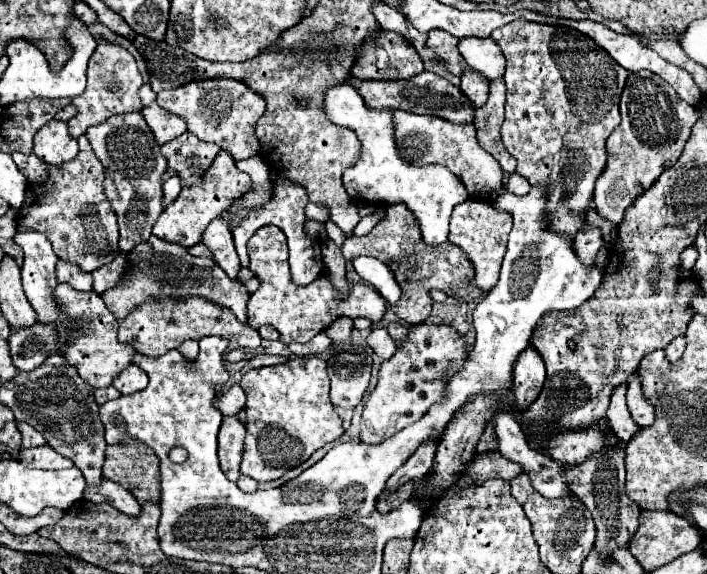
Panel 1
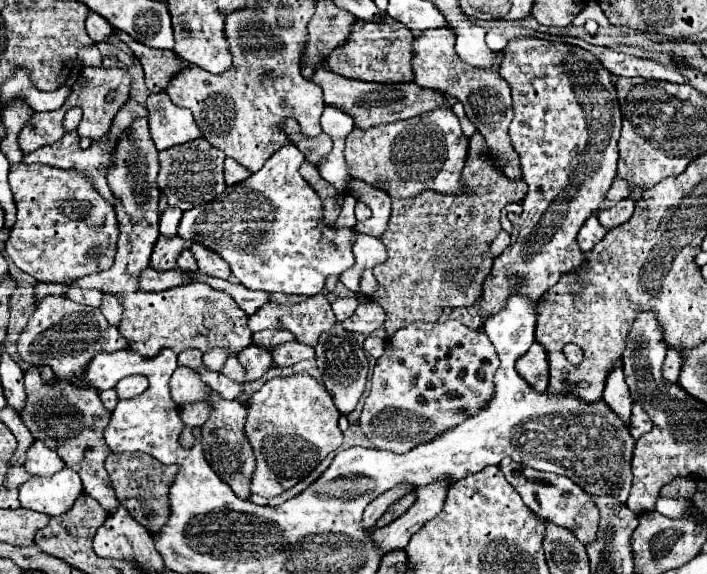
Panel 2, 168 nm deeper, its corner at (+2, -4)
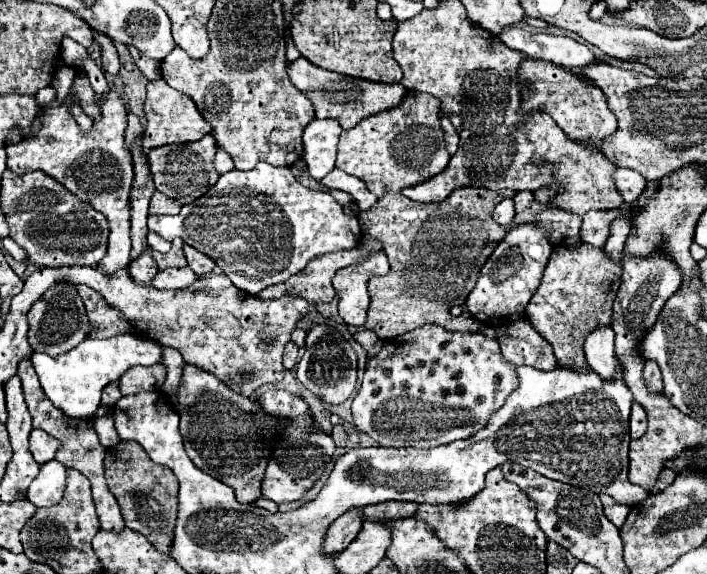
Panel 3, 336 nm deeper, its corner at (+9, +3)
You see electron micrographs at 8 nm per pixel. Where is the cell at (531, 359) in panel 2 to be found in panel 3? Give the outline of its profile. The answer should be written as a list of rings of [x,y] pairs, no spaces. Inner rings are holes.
[[[522,318],[508,326],[508,338],[500,342],[502,356],[510,364],[524,364],[538,370],[554,370],[556,358],[552,346]]]

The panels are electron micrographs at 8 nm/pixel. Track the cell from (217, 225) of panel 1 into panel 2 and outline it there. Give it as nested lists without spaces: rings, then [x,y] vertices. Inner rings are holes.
[[[193,243],[189,251],[193,253],[193,257],[199,265],[199,273],[209,275],[209,277],[219,277],[219,279],[227,279],[231,275],[229,265],[221,257],[217,257],[215,253],[211,253],[207,247]]]

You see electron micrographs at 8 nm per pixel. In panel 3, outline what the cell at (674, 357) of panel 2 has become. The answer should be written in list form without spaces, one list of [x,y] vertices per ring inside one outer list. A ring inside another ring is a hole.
[[[646,362],[644,366],[644,382],[652,392],[662,392],[662,372],[656,366],[656,362]]]

